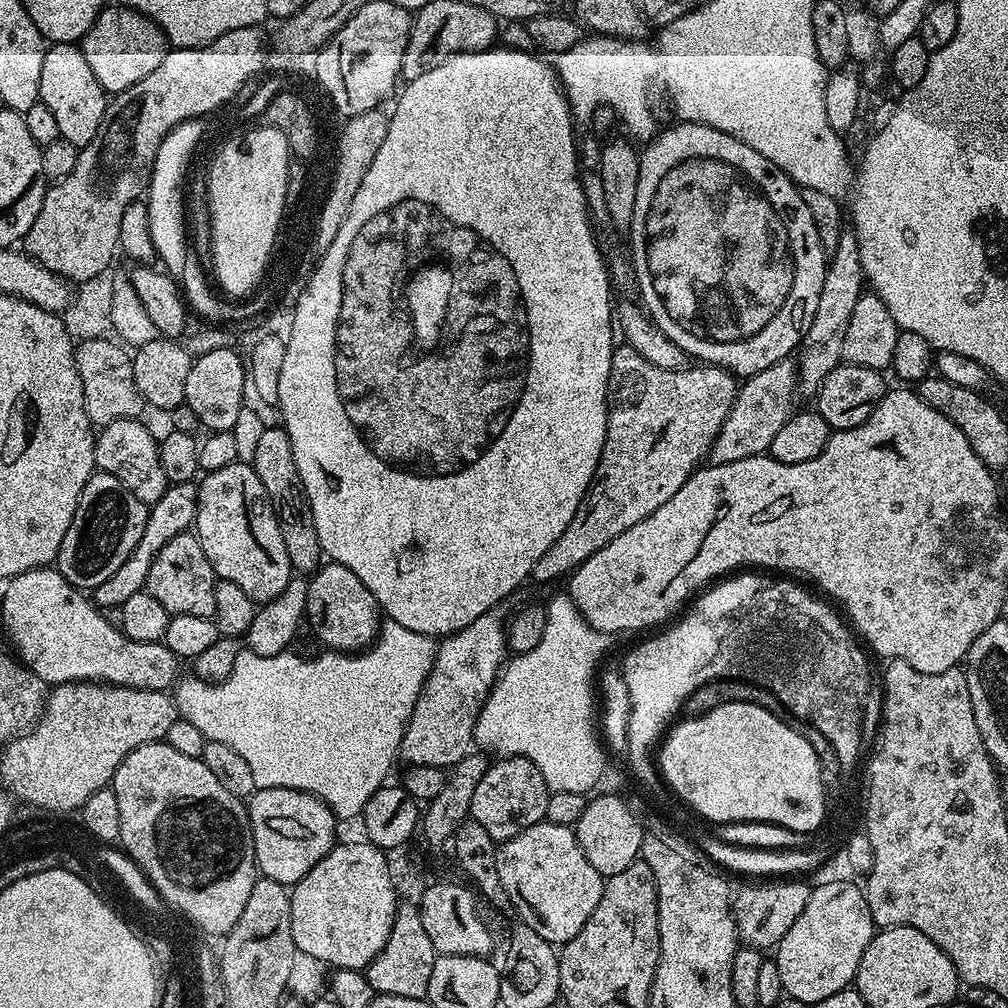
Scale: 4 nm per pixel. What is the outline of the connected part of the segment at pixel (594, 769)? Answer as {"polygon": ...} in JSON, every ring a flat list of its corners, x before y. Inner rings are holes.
{"polygon":[[567,591,547,601,546,634,542,634,534,650,513,655,496,677,496,685,488,694,480,717,476,719,474,744,485,753,497,752,497,757,525,756,542,770,549,793,570,790,591,793,598,778,606,770,604,748,596,737,598,720,588,720,588,623]]}

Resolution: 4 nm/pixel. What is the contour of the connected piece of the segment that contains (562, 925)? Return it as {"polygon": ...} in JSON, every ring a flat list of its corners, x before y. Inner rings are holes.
{"polygon":[[547,822,530,826,522,830,522,834,503,841,497,847,496,858,498,882,510,896,517,917,533,927,553,946,563,946,577,936,582,926,586,926,590,914,594,914,604,893,605,877,601,876,598,870,594,870,594,866,590,866,590,858,582,854,582,846,578,846,575,831,569,826]]}

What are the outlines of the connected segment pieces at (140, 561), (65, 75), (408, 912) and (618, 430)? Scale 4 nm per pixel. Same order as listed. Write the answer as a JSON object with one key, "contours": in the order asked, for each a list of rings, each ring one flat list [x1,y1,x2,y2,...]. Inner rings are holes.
{"contours":[[[195,483,168,485,162,498,158,498,158,502,149,507,142,538,138,542,138,546,134,546,130,558,126,558,126,562,122,562,122,566,118,570,114,570,114,574,110,574,110,578,106,578,106,582,102,582,94,589,94,603,99,609,119,610,126,602,126,598,145,591,150,566,154,562,158,550,162,550,162,546,166,546,166,542,170,542,170,538,189,531,195,525,197,499,198,488]],[[52,44,45,47,42,58,42,78,40,79,39,103,45,104,54,114,54,123,60,131,60,139,70,142,81,149,94,142,94,134,98,134,98,126,102,126,102,118,108,109,109,93,104,91,102,82,94,78,94,70,86,62,86,54,76,44]],[[401,903,396,910,396,921,390,930,390,938,386,938,386,946,375,958,368,963,366,975,368,982,376,994,382,996,401,996,402,998,414,998,415,1000,425,999,430,986,430,973,434,971,434,962,438,953,434,950,434,942,430,942,426,930,422,930,422,918,419,907,415,903]],[[621,346,613,351,608,379,606,442,596,467,596,479,578,506,574,518,570,518,570,526,566,526,554,546,550,546,550,550,546,550,546,554,534,562,533,581,544,584,547,580,556,580,559,576,564,578,575,572,578,565,618,538,618,534,630,530,630,526,654,514,658,506,670,502,670,498,674,498,674,494,678,494,680,487,692,477,701,463,700,455,703,457,709,451,719,434,719,428,726,422,738,389,737,377,728,369,696,367,700,368,688,366,681,371,660,369,633,348]]]}

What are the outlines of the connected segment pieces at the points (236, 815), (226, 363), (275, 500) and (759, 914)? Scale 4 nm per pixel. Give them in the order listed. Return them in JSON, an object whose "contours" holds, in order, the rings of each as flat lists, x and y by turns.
{"contours":[[[167,742,143,744,130,750,130,754,126,754,124,761,116,767,110,787,112,793,118,798,118,814,122,817,119,847,124,847,125,854,140,867,137,869,153,884,168,905,177,905,179,909,188,911,189,915,195,916,196,920,200,920,204,924,204,928,211,929,212,932,224,930,228,933,238,922,238,918,242,918,242,910,246,910,246,901,250,899,250,890,254,890,258,879,254,838,252,837,252,827,248,821,248,809,245,801,241,797,230,794,230,790,226,790,226,786,222,786,222,782,218,782,218,778,214,778,210,766,206,766,203,759,189,758,187,754,181,754,178,750,174,750,174,746,170,746]],[[235,347,214,349,199,353,190,366,190,375,186,377,184,403,198,414,201,425,209,433,230,432,240,420,240,411,244,408,244,386,246,390,246,364,235,352]],[[283,426,264,428,257,434,256,449,252,452,250,463,258,478,262,478,268,501,272,503,272,509,280,523,282,542,286,542,286,554,290,554,293,569,300,574,315,572,322,564,320,543,304,487,298,478,298,466,294,466,290,434]],[[780,878,775,882,757,883,760,884,757,888,740,888,737,892,735,889,731,902,732,914,736,917,736,935,747,947,761,950,775,949,786,934,786,930,790,930,790,926,794,926,794,922,798,922,798,914,802,914,802,910,806,910,806,902,812,893,812,888,809,885,804,885,800,880,803,879]]]}

